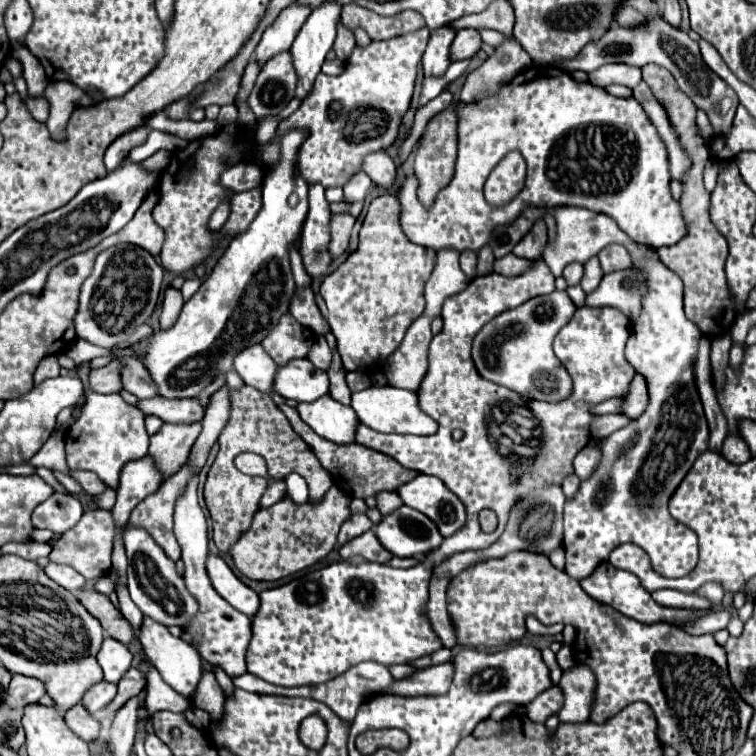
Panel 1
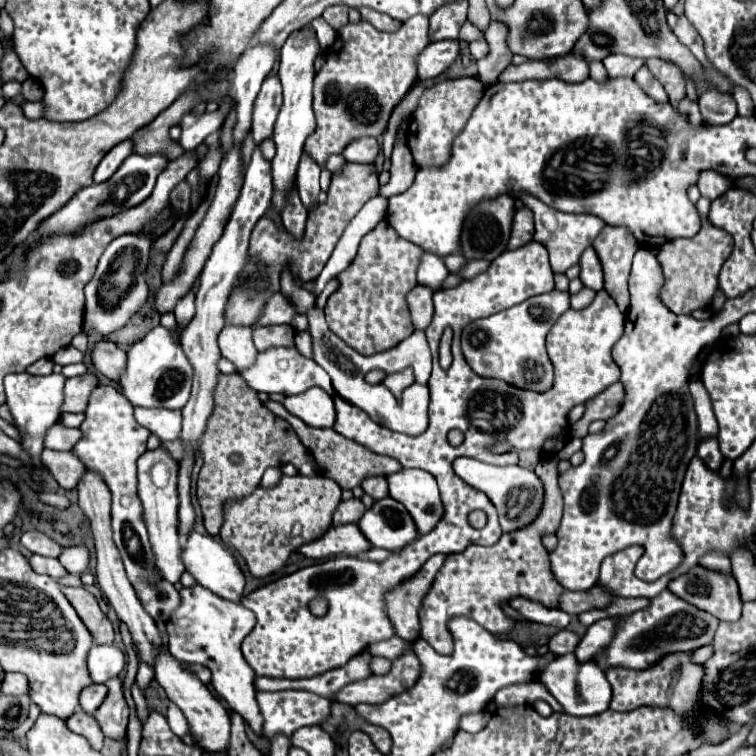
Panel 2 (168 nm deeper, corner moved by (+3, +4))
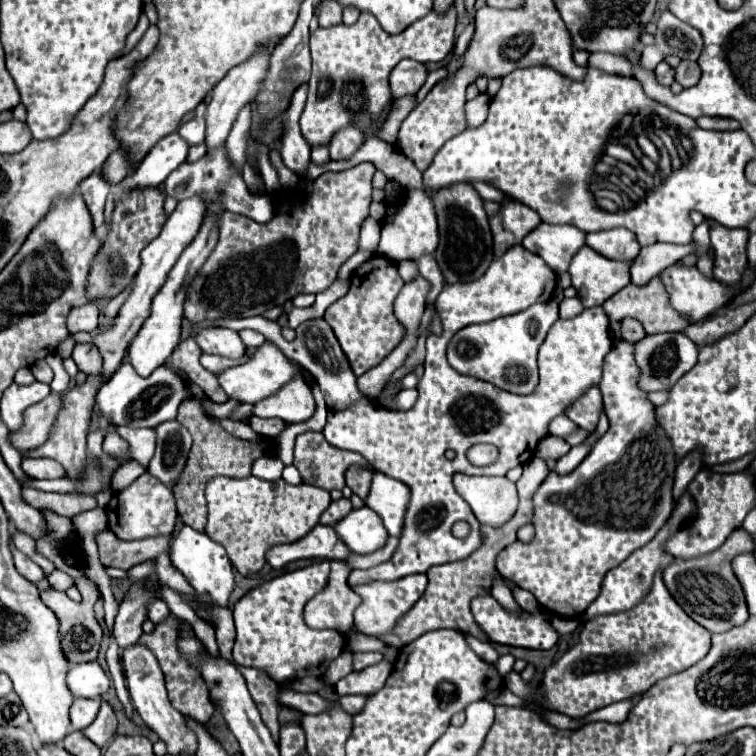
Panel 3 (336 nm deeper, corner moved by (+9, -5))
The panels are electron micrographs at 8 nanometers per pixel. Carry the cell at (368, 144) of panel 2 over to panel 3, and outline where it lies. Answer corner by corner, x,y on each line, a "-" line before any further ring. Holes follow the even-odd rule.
344,128
344,132
338,132
332,138
332,144
328,146
332,160
350,160
358,148
364,142
364,134
358,128

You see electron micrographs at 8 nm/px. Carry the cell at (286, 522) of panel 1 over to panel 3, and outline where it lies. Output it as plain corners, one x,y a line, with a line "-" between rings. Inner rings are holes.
256,476
242,480
214,478
206,486
208,524
206,534
224,546
230,562
242,576
256,574
266,564
266,552
278,544
290,544
304,538
330,506
330,494
312,484
292,486
282,478
266,482

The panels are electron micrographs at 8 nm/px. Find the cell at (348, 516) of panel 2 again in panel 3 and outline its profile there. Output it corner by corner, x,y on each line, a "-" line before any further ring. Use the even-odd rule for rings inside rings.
340,498
338,502
332,502
332,504
330,504
330,508
322,514
320,522
322,522
322,524
328,524
328,526
334,526
334,524
340,522
350,510
352,510
350,500
348,500
348,498

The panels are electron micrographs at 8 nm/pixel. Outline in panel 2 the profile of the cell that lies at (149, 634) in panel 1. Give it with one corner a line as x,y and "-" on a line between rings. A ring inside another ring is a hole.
164,645
160,649
162,651
156,657
156,681
164,687
168,699
174,701
180,707
180,711
184,713
188,727
190,727
190,735
194,739
194,747
198,745
210,753
226,753
228,743
230,743
230,713
228,713
228,709
222,705
222,701
214,699
214,695
208,691
208,687
198,683
194,673
184,669
182,663
178,659
174,659

